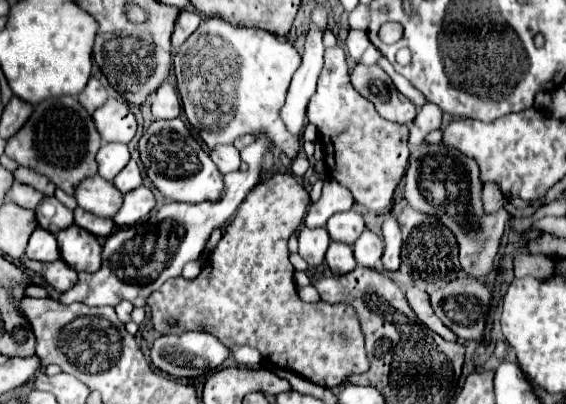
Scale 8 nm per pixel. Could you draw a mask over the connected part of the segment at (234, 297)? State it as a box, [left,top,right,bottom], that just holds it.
[148,173,370,387]

